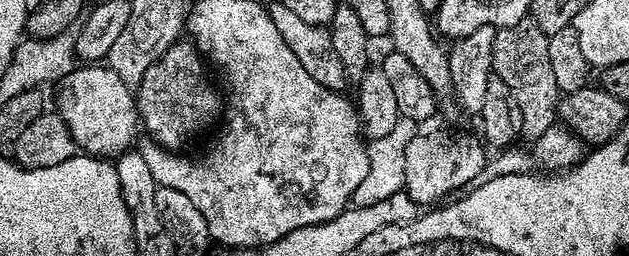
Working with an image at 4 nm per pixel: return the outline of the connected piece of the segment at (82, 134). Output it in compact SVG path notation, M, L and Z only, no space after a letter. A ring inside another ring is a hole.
M94 64L89 68L75 68L61 80L56 90L56 112L68 124L79 151L110 160L127 153L134 133L140 130L135 91L127 88L124 80L105 65Z

